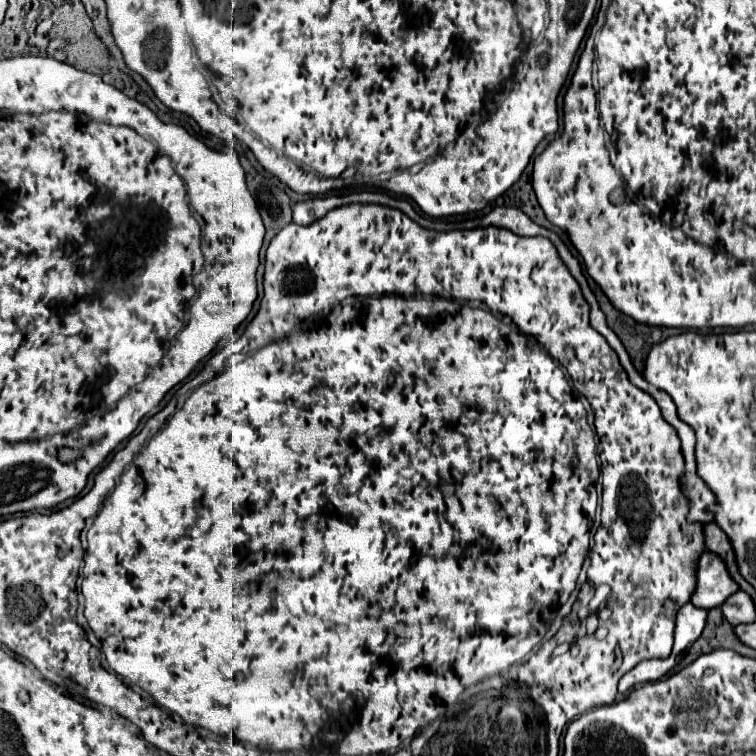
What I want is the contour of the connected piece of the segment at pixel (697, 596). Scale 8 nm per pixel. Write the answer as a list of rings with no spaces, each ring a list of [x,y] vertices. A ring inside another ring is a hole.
[[[704,552],[698,562],[696,576],[696,592],[692,592],[692,604],[698,608],[714,608],[720,606],[730,594],[738,590],[736,582],[730,578],[720,556],[712,556]]]

